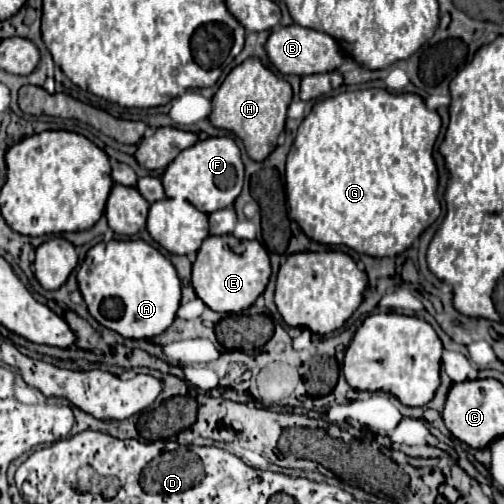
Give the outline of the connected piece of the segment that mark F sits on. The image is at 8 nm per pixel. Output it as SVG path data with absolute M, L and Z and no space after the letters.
M208 137L194 143L190 149L178 153L178 157L166 167L162 185L166 197L184 197L202 213L214 213L216 209L232 207L242 191L244 167L240 149L230 137Z

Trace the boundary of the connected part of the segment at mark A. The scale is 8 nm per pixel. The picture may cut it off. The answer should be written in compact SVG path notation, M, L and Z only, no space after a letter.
M140 239L96 243L86 253L76 279L90 315L100 325L130 339L148 339L168 329L180 303L180 279L174 265Z

